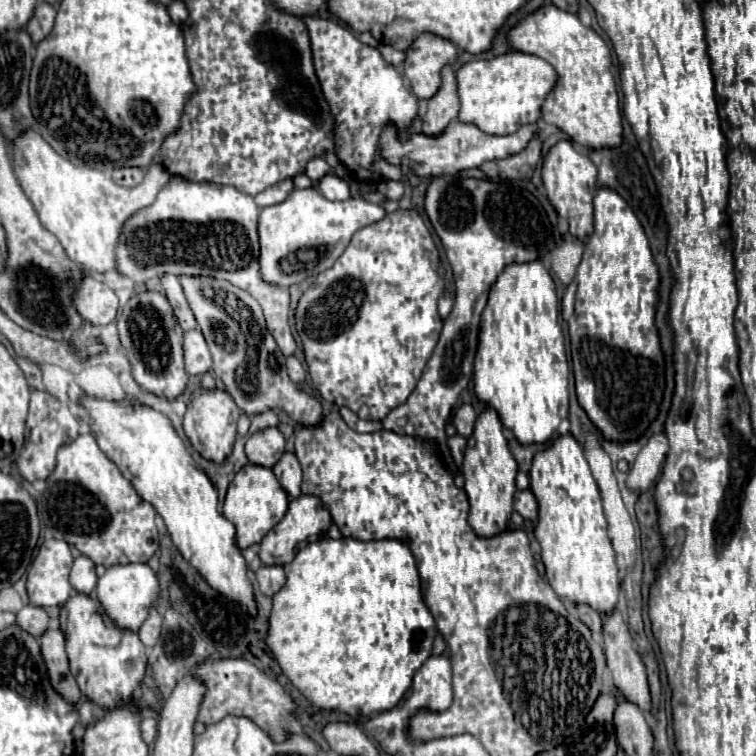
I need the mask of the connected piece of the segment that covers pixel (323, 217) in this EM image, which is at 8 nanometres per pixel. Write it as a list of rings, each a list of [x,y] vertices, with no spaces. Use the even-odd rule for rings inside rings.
[[[315,187],[291,191],[283,203],[263,207],[259,213],[257,231],[261,279],[277,287],[289,287],[307,277],[315,277],[337,261],[355,231],[381,221],[385,215],[387,213],[381,205],[375,205],[363,197],[329,201]]]

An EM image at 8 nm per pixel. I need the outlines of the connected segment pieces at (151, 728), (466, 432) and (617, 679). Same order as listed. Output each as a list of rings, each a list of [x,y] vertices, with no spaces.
[[[143,719],[141,731],[143,731],[145,741],[147,743],[153,743],[155,741],[155,735],[157,735],[157,719]]]
[[[459,405],[455,409],[455,415],[453,415],[453,423],[457,427],[457,433],[461,437],[469,437],[473,433],[475,419],[477,419],[477,413],[475,413],[475,409],[471,405]]]
[[[617,609],[603,613],[603,641],[605,641],[605,655],[607,655],[607,667],[613,675],[615,687],[621,691],[621,695],[635,705],[639,705],[643,711],[651,711],[651,697],[649,697],[649,685],[647,685],[647,673],[645,665],[639,657],[639,653],[633,649],[633,641],[629,635],[629,627],[623,621],[621,613]]]

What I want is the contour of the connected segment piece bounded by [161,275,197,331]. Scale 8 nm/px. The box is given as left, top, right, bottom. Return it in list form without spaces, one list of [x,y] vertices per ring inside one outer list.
[[[165,275],[165,277],[161,279],[161,285],[163,285],[163,289],[165,289],[165,295],[167,295],[167,299],[169,299],[169,303],[171,303],[173,311],[175,311],[177,321],[179,321],[179,325],[183,327],[183,331],[195,329],[195,327],[197,327],[197,321],[195,321],[193,311],[191,311],[187,299],[185,299],[185,295],[183,295],[183,289],[181,289],[179,279],[177,279],[175,275]]]

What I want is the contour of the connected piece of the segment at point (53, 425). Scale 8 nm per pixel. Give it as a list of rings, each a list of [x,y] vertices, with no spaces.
[[[33,391],[29,401],[29,413],[35,417],[35,427],[31,427],[29,437],[21,449],[21,455],[17,459],[17,469],[21,477],[29,483],[37,479],[47,479],[49,473],[55,469],[55,453],[61,445],[77,439],[79,435],[79,423],[73,417],[67,403],[59,401],[57,397],[49,395],[47,391]]]

